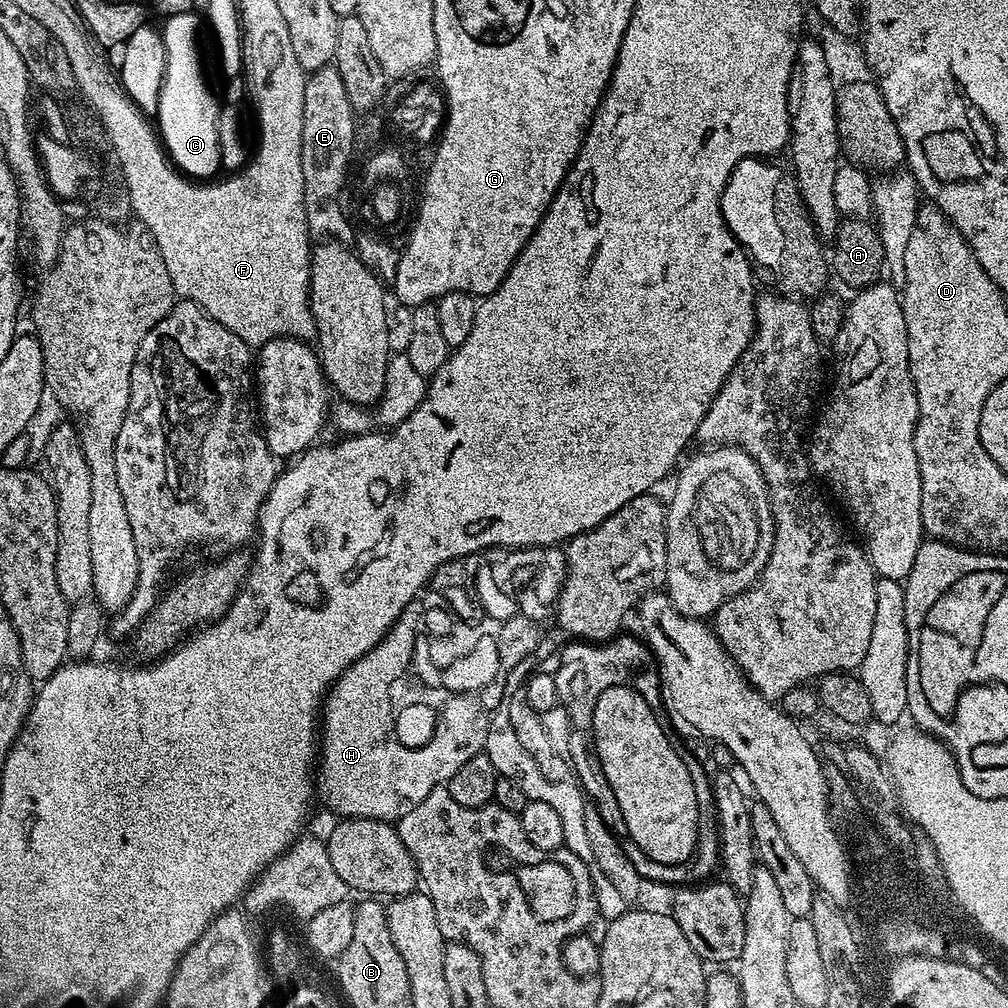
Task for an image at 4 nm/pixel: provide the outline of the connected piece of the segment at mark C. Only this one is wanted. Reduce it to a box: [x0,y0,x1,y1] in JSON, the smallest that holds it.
[156,10,222,180]

